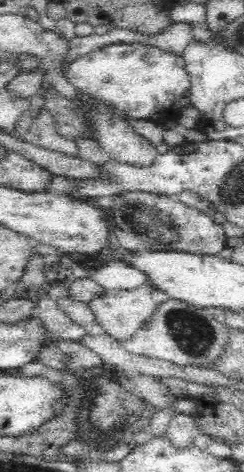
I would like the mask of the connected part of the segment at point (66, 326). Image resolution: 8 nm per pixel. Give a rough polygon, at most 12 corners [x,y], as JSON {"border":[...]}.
{"border":[[37,291],[35,314],[56,339],[82,343],[89,335],[58,307]]}

